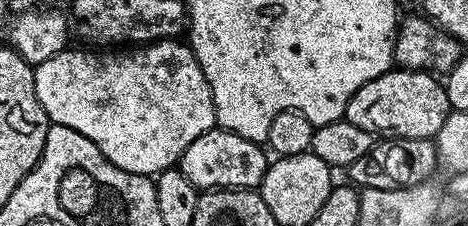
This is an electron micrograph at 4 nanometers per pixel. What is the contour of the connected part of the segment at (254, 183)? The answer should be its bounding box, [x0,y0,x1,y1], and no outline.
[177,129,269,193]

